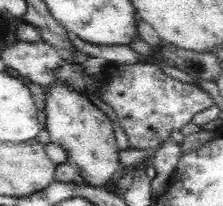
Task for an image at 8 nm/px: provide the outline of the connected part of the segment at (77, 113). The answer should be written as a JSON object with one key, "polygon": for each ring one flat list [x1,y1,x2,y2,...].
{"polygon":[[68,78,56,79,45,86,46,107,44,127,51,136,52,144,58,144,66,152,66,162,92,186,107,186,108,180,120,169,118,147,112,120,98,108,90,96,72,87]]}

